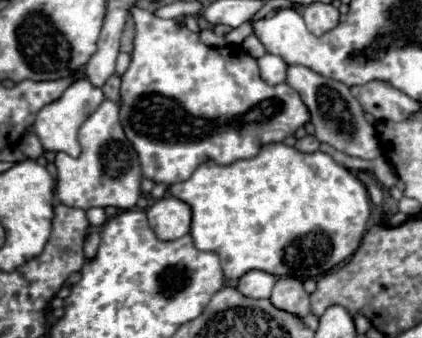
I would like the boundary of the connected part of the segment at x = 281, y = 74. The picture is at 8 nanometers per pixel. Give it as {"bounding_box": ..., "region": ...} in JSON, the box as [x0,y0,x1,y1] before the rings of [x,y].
{"bounding_box":[257,54,285,84],"region":[[[265,54],[261,58],[257,58],[257,64],[259,64],[259,70],[261,70],[261,78],[267,82],[267,84],[281,84],[285,82],[285,60],[281,60],[281,56],[275,56],[275,54]]]}

